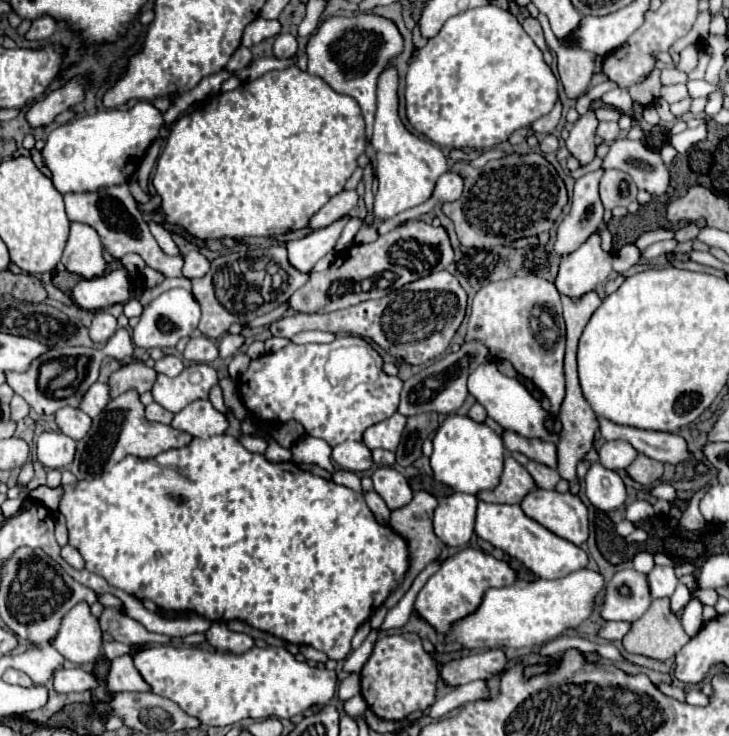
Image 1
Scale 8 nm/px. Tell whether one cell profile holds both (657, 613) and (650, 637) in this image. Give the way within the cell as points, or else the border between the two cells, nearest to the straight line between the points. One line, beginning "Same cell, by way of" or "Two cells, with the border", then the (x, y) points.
Same cell, by way of (659, 627)

